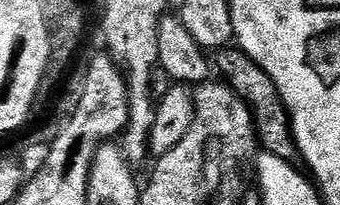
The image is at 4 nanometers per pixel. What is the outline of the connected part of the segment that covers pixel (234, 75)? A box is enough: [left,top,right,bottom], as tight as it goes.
[216,47,298,163]

